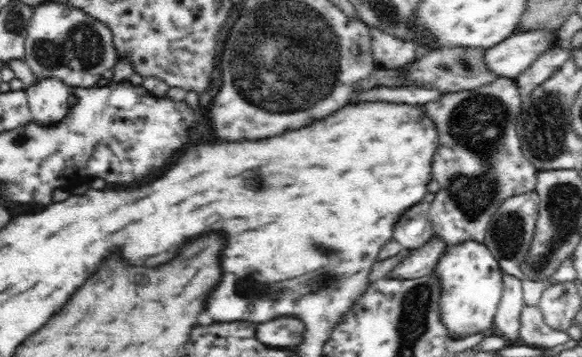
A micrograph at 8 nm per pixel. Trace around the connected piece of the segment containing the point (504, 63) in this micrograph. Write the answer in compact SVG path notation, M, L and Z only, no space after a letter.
M532 29L517 31L504 41L485 51L484 61L487 68L500 78L515 80L526 71L539 55L554 46L558 35L556 31Z

